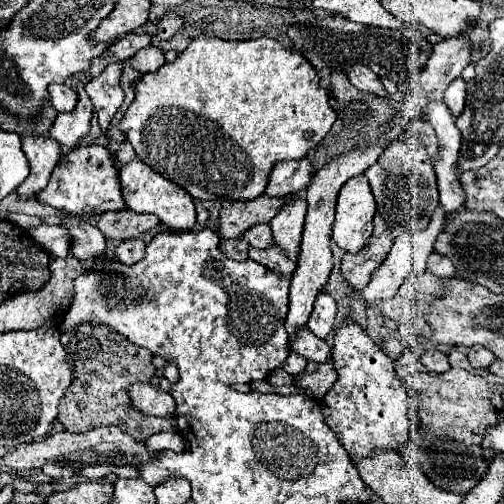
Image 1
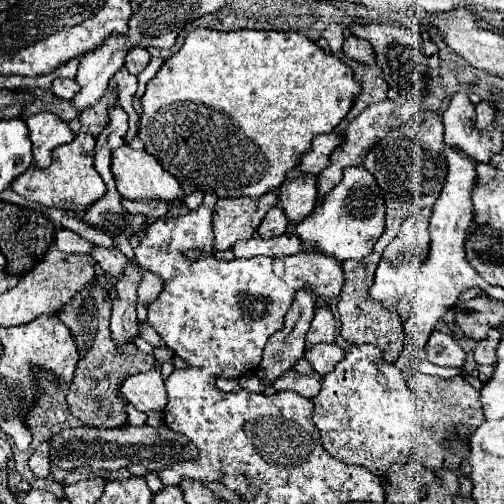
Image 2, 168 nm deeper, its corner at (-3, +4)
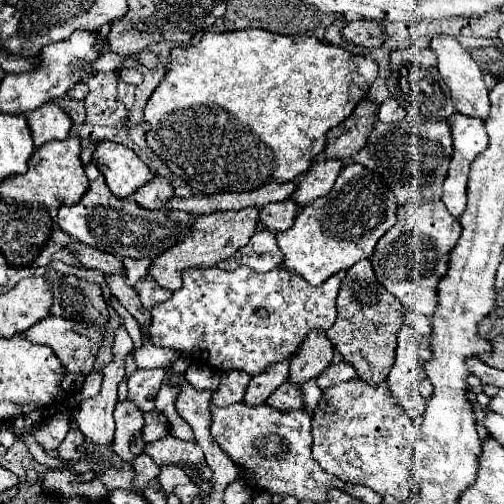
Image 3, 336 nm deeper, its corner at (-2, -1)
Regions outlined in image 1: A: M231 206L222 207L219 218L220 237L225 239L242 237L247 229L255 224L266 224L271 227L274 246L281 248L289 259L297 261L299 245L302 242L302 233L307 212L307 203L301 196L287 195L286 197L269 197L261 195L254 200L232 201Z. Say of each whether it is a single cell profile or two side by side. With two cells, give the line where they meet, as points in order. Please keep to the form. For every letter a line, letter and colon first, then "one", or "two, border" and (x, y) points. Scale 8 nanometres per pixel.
A: two, border (293, 196), (280, 208), (268, 222)

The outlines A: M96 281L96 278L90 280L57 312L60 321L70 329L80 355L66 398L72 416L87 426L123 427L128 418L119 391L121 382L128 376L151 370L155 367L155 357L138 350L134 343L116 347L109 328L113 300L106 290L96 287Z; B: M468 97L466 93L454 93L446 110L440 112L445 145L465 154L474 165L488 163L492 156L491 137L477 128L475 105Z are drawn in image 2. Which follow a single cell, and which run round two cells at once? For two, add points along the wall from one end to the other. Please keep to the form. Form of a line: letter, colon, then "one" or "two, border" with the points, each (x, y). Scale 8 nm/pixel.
A: one
B: one

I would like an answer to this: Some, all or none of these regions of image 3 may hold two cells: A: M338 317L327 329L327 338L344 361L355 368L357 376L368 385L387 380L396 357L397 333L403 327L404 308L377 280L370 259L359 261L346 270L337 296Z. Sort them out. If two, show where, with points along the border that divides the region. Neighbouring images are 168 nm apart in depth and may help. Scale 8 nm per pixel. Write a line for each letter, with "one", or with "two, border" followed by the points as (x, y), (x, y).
A: one

